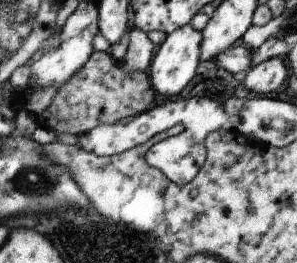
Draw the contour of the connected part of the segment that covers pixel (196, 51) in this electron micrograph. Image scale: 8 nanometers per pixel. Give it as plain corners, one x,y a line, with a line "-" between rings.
192,23
181,27
173,34
166,37
164,43
158,47
150,67
150,77
158,93
166,98
169,95
181,93
197,75
199,63
202,60
203,31
192,26

